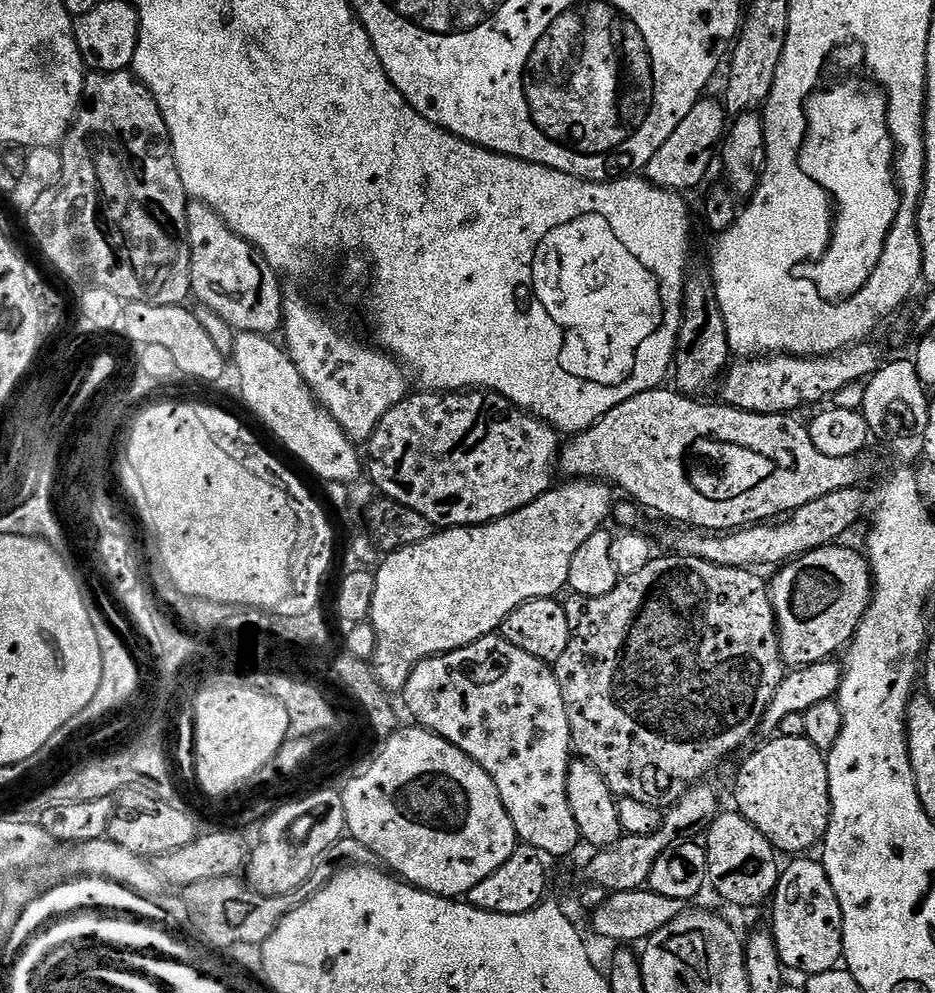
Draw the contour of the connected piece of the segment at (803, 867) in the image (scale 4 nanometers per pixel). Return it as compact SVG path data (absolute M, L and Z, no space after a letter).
M796 858L792 865L785 867L783 869L782 875L780 877L779 887L782 889L777 891L774 896L774 901L776 900L776 909L772 912L772 925L770 925L771 931L776 937L776 948L780 952L780 962L785 969L793 968L796 972L804 972L805 977L817 976L823 972L829 972L832 968L837 967L841 963L842 957L844 955L844 927L842 926L842 910L840 909L840 903L838 898L834 894L834 886L830 886L830 878L826 874L823 863L819 859L816 860L804 860L808 858Z

